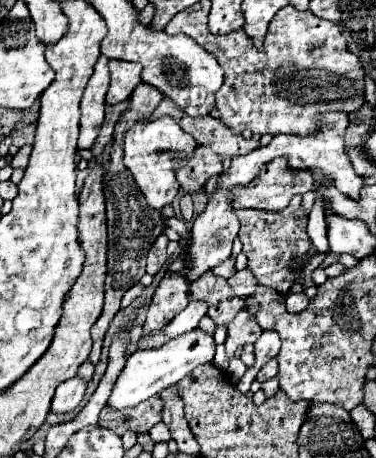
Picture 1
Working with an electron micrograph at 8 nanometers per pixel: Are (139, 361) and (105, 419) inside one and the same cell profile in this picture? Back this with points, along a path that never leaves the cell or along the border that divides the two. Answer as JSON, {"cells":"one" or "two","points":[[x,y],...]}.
{"cells":"two","points":[[107,405],[116,410],[123,410],[124,408],[137,406],[159,394]]}

